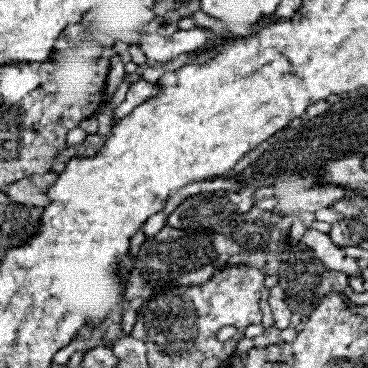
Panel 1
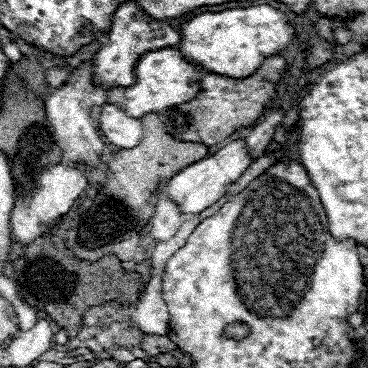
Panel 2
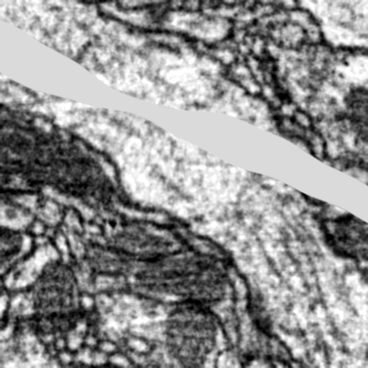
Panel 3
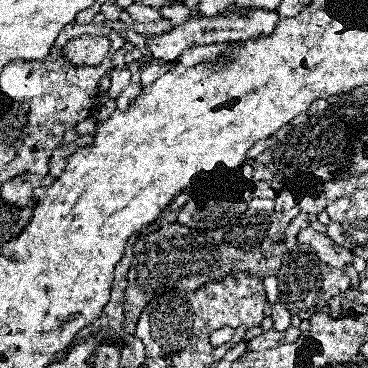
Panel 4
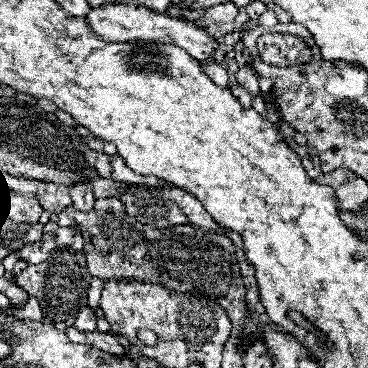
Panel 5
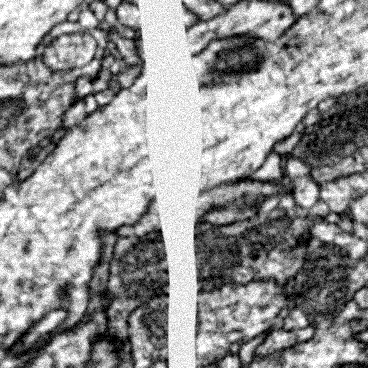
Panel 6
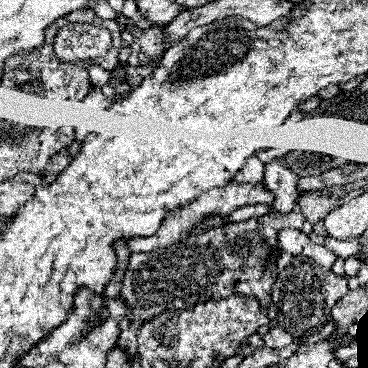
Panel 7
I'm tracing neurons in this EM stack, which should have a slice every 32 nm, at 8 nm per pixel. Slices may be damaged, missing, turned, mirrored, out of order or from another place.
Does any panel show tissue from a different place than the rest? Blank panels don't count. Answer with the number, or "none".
2

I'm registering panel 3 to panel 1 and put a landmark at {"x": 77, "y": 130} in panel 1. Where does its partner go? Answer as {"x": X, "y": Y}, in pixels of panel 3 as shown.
{"x": 298, "y": 113}

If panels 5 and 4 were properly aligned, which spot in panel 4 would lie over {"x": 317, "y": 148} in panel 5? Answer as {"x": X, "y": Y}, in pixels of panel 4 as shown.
{"x": 50, "y": 148}

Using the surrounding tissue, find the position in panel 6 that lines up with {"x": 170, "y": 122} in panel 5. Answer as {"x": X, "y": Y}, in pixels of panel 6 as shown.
{"x": 226, "y": 120}

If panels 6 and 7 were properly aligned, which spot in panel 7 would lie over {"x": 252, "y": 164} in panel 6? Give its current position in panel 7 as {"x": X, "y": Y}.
{"x": 226, "y": 168}

